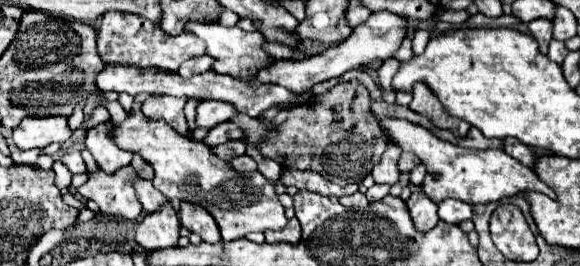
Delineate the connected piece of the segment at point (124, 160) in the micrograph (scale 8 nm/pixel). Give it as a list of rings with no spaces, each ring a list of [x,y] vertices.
[[[100,123],[96,127],[90,127],[86,133],[86,149],[94,155],[98,161],[98,167],[106,173],[114,173],[116,169],[130,165],[132,153],[126,149],[118,149],[114,143],[114,135],[110,135],[112,123]]]

